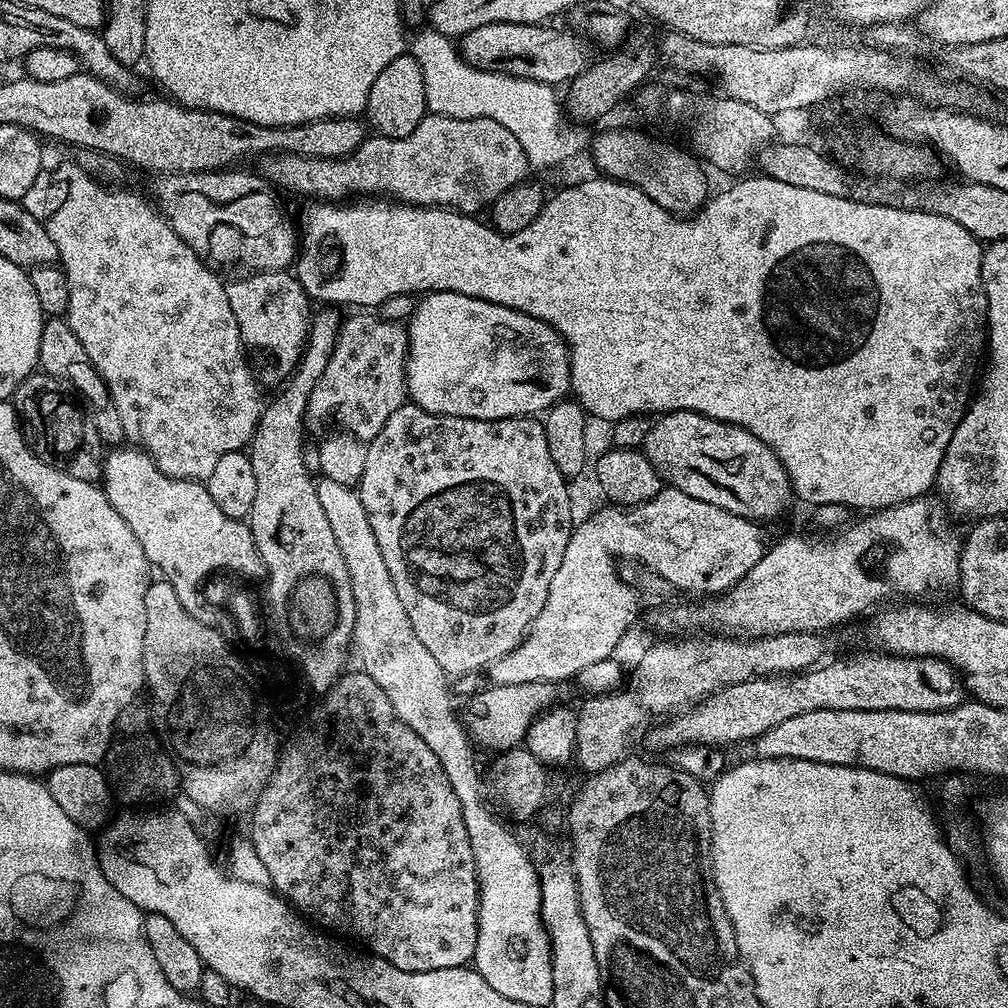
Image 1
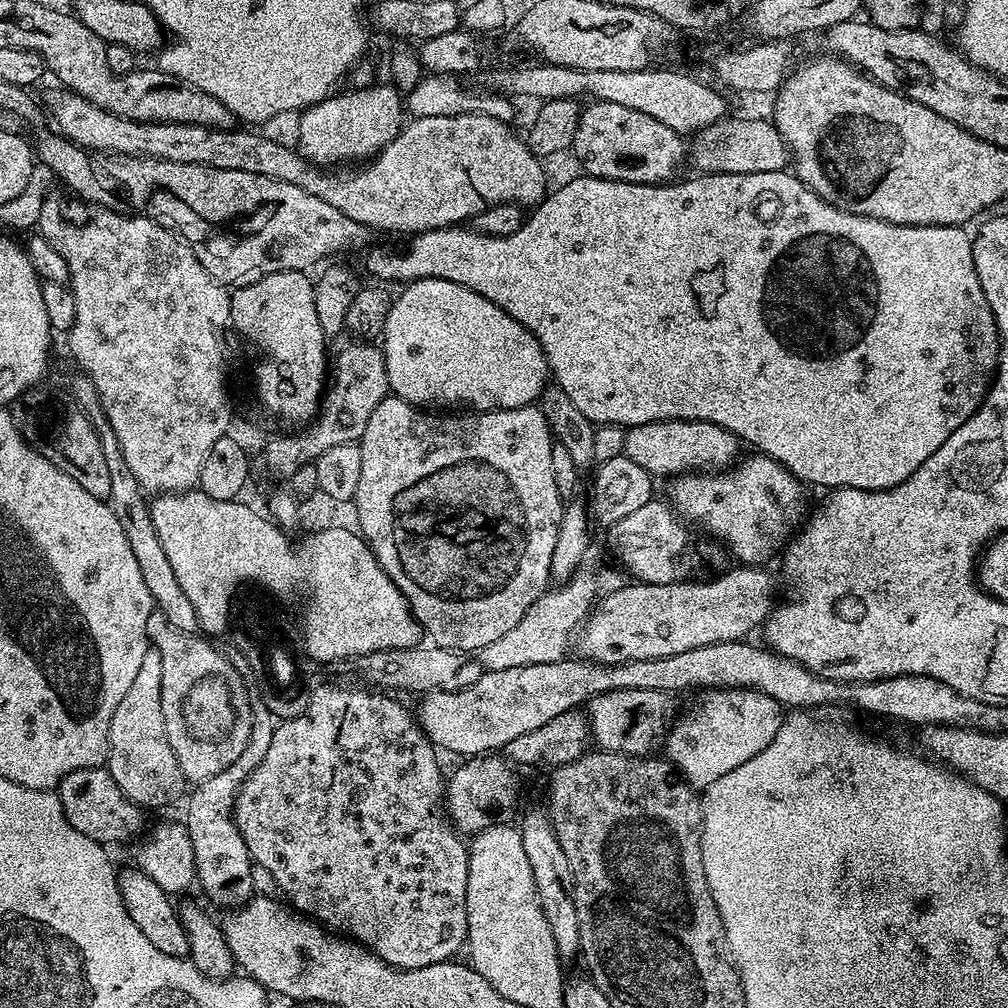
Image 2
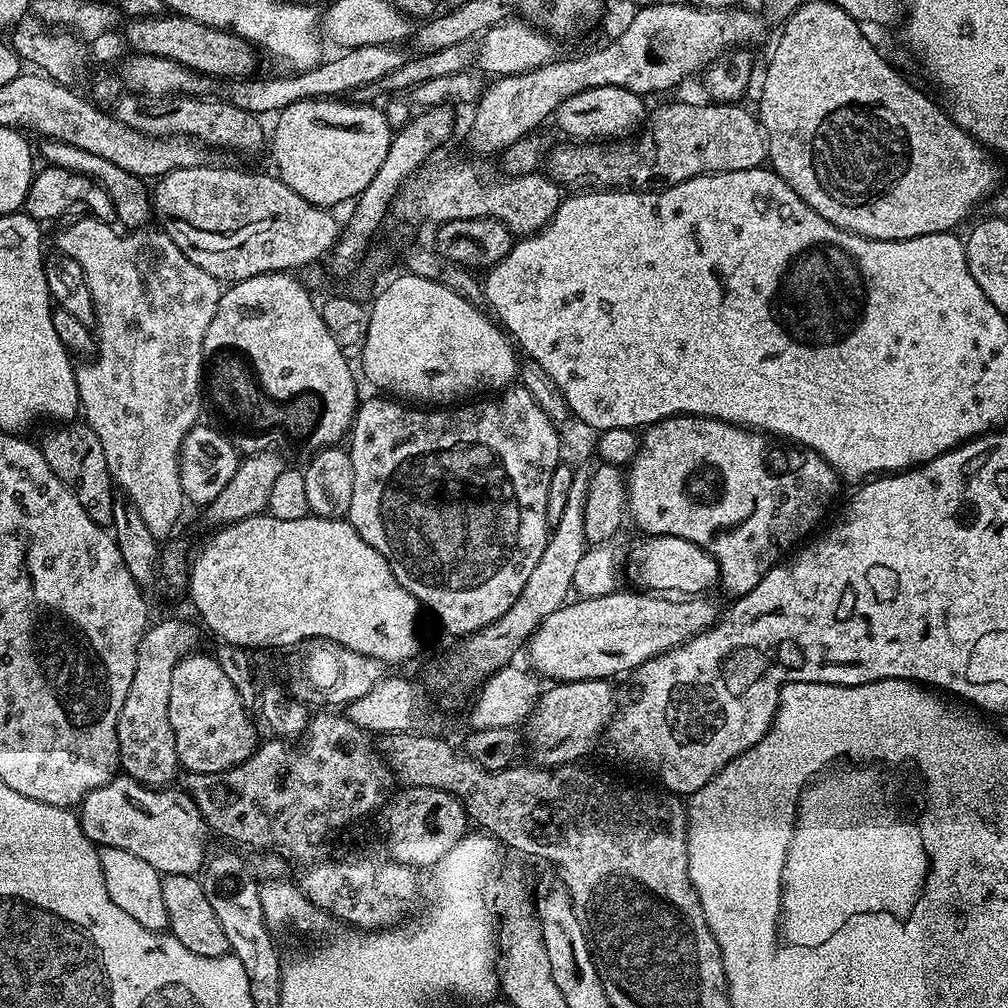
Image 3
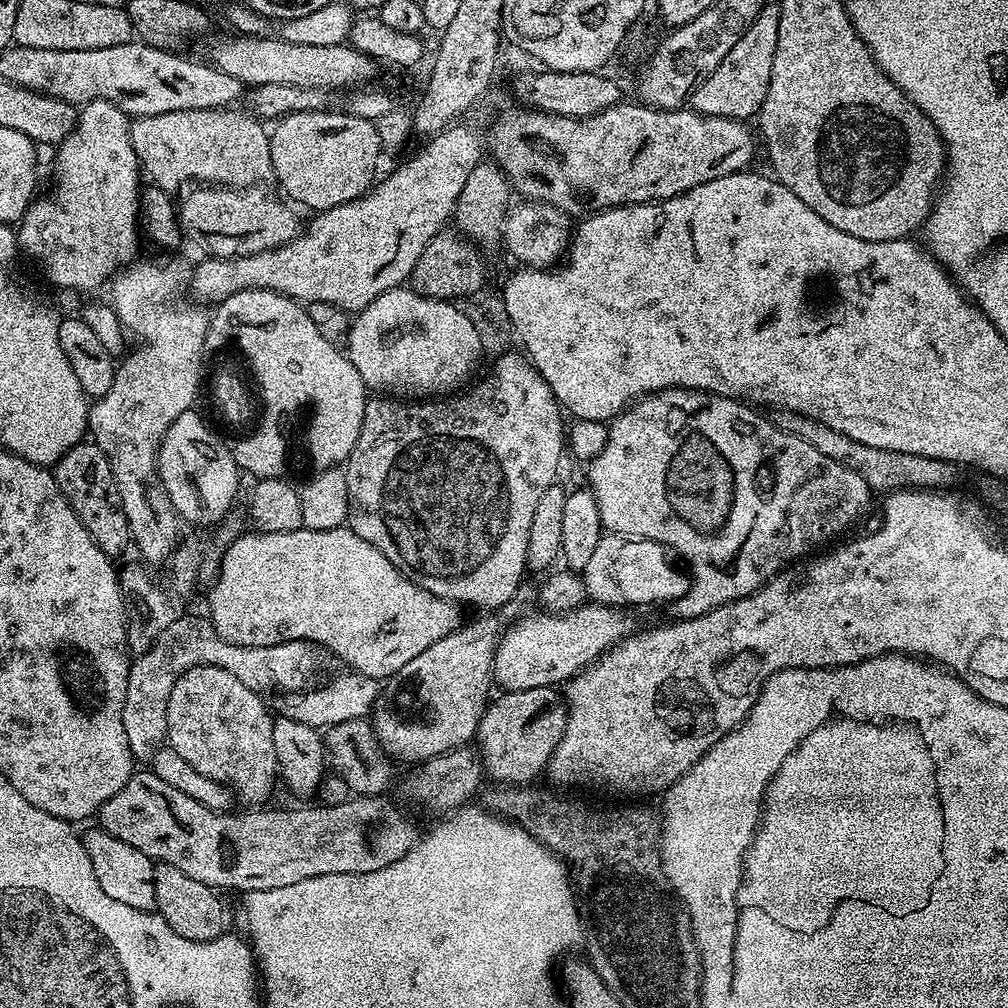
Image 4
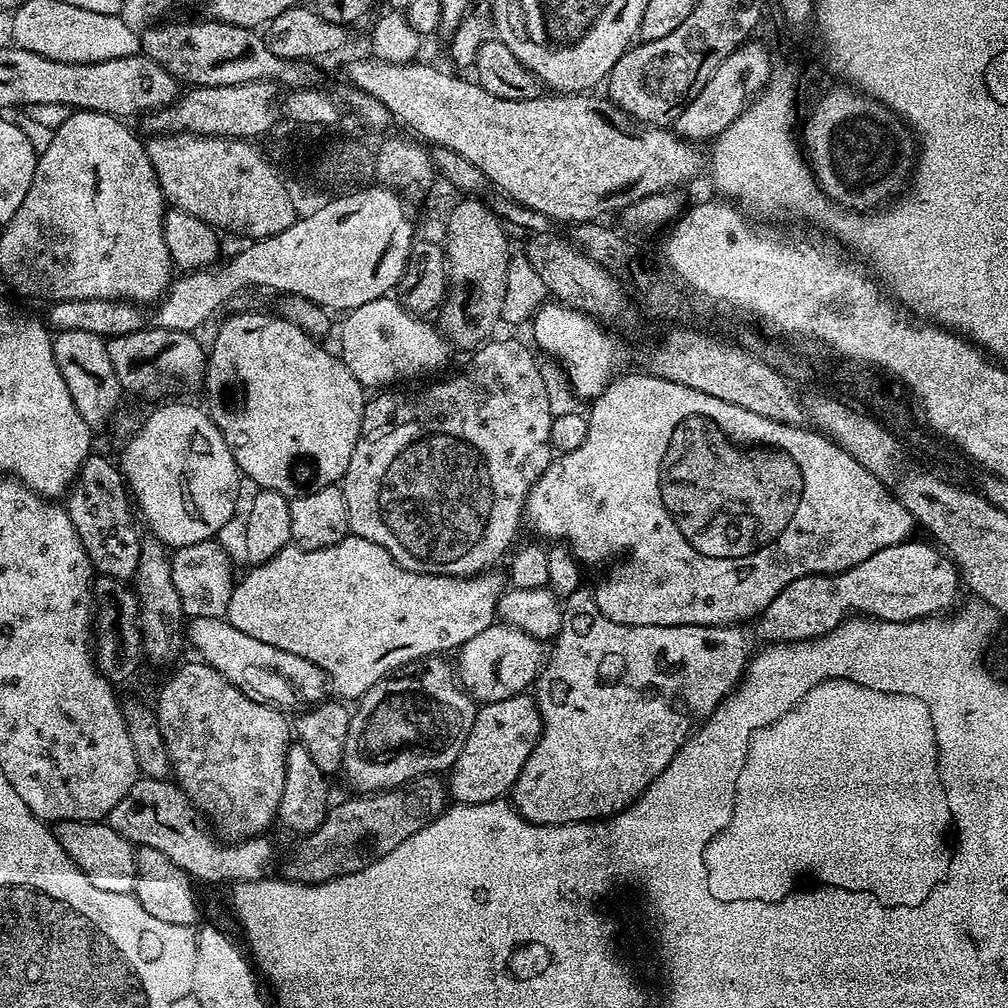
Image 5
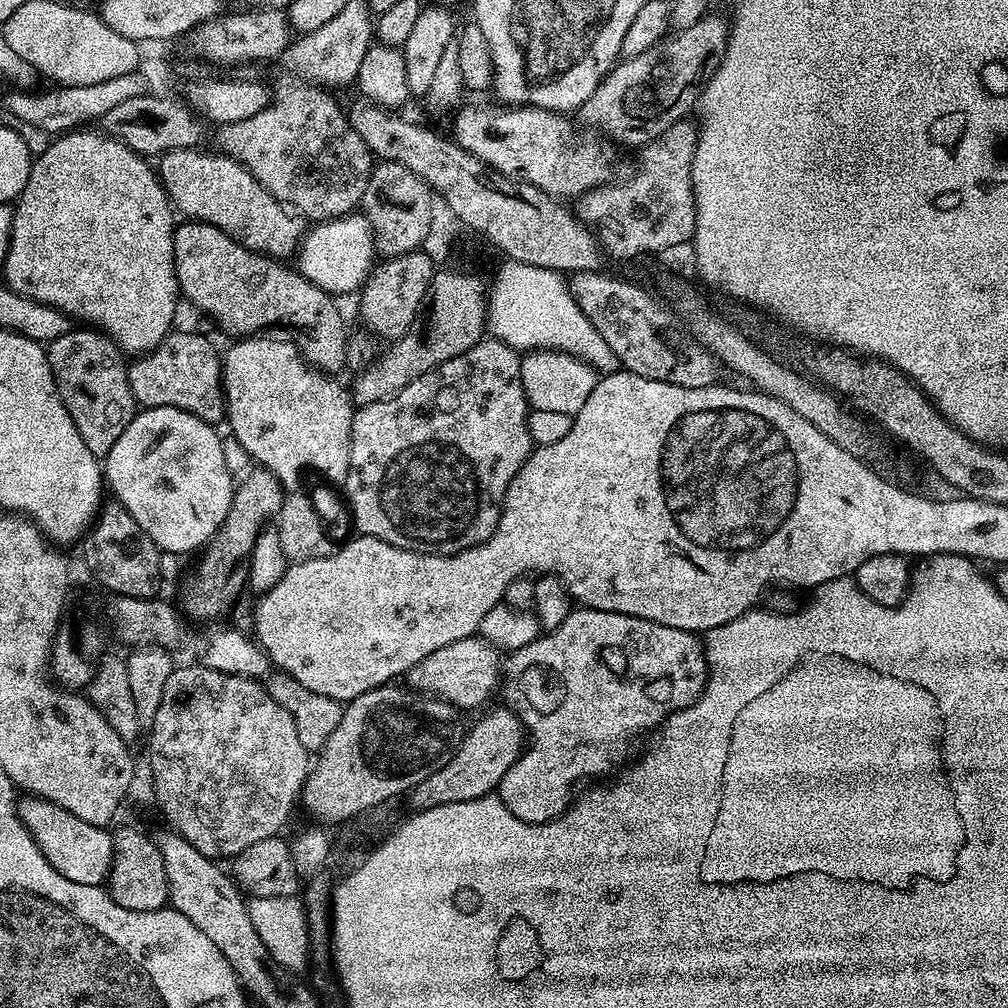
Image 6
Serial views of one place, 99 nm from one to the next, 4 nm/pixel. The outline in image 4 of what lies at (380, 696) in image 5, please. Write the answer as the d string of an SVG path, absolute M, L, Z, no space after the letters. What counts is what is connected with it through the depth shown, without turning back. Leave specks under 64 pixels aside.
M528 586L520 587L514 599L495 609L494 614L481 615L484 617L474 621L473 624L465 623L446 638L434 642L434 646L426 646L426 650L422 650L422 654L418 654L418 658L410 658L410 662L406 662L406 666L402 666L399 674L389 683L393 684L389 688L387 685L383 689L382 699L377 703L370 716L371 726L376 732L376 740L393 761L433 760L435 756L452 752L455 748L465 747L475 737L484 709L490 703L488 691L494 688L492 663L496 648L500 644L500 637L508 631L509 622L521 619L522 613L525 611L523 608L527 606L531 596L533 599L533 589L531 592Z

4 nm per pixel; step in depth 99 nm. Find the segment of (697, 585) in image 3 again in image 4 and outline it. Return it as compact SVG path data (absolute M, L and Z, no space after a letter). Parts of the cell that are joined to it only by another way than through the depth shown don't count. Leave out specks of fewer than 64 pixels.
M616 533L601 535L597 549L580 573L585 597L591 603L608 607L671 604L688 592L691 577L683 569L678 570L666 555L664 546L655 540Z

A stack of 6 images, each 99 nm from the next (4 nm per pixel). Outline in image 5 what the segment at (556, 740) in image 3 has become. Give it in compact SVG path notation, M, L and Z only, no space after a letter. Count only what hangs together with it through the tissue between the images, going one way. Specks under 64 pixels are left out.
M521 694L502 702L480 704L474 726L450 769L446 787L456 804L481 804L507 797L507 792L524 772L528 759L533 759L540 743L540 712L531 695Z

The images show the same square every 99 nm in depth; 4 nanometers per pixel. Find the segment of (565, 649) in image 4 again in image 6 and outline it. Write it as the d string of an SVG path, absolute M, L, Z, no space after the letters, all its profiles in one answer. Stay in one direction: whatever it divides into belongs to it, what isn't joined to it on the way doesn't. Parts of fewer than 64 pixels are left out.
M479 635L467 636L450 646L442 646L442 650L434 650L434 654L426 654L406 674L406 684L417 692L445 700L457 710L476 708L491 698L500 682L500 668L502 672L502 656L497 649Z

